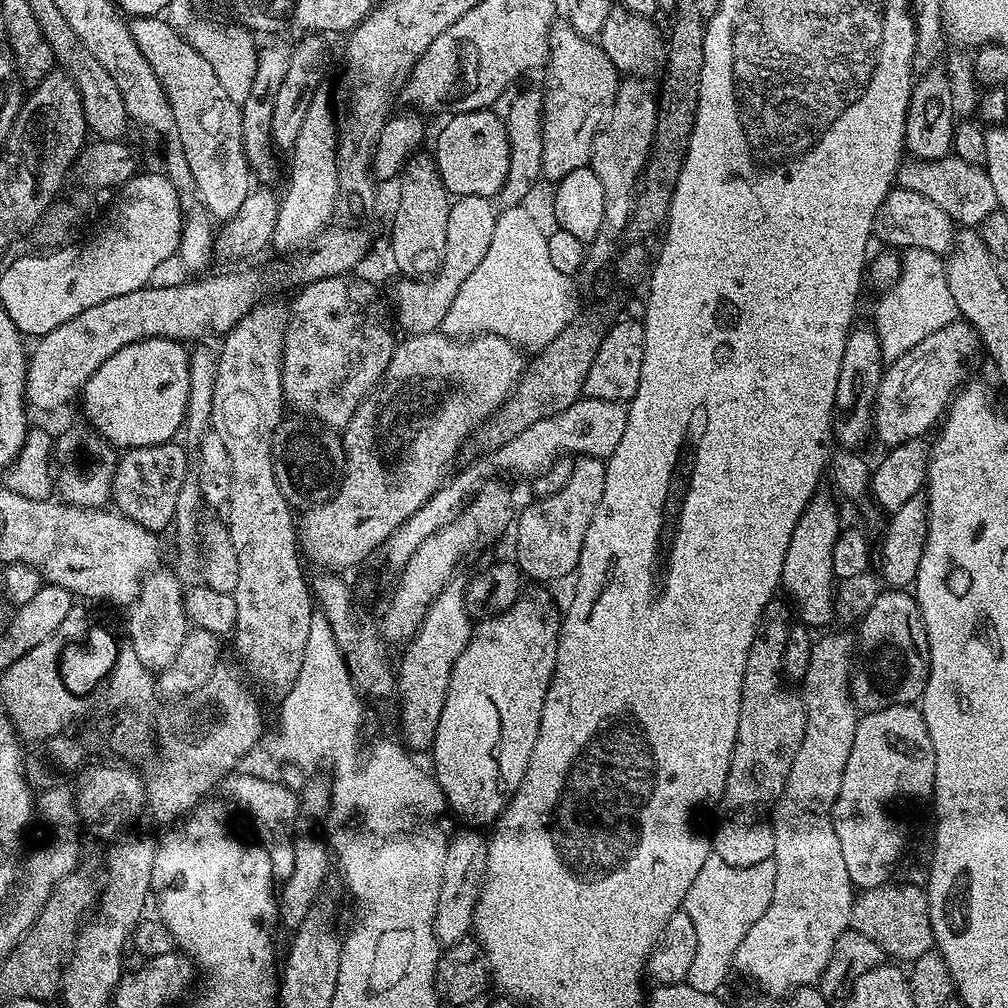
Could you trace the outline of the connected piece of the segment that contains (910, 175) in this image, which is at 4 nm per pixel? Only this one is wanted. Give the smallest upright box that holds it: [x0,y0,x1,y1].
[897,154,999,228]

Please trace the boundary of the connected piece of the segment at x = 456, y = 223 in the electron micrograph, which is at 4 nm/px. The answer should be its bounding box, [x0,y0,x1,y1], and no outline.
[388,196,497,336]

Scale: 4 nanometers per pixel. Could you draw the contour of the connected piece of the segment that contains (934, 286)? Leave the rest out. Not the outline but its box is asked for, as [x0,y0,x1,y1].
[871,249,957,361]

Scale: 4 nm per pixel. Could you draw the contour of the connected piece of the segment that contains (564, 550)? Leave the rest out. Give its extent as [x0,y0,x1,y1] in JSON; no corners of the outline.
[514,456,606,580]

